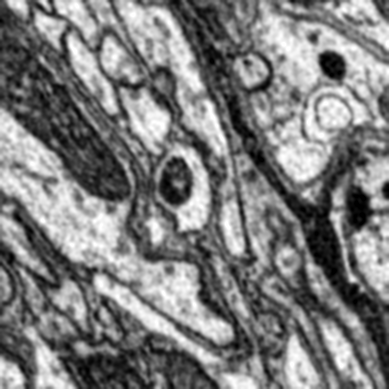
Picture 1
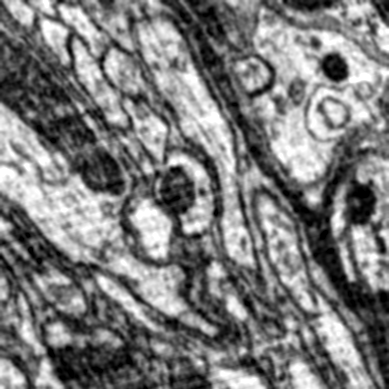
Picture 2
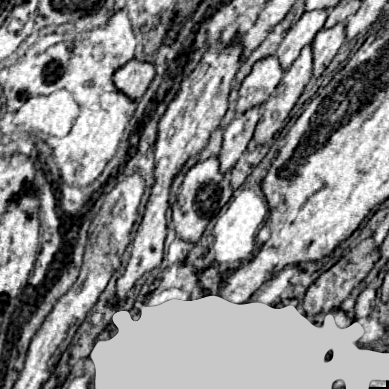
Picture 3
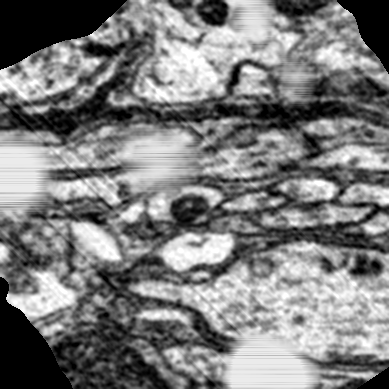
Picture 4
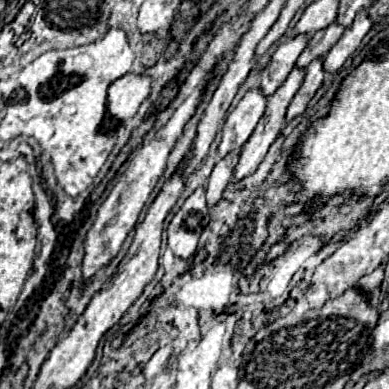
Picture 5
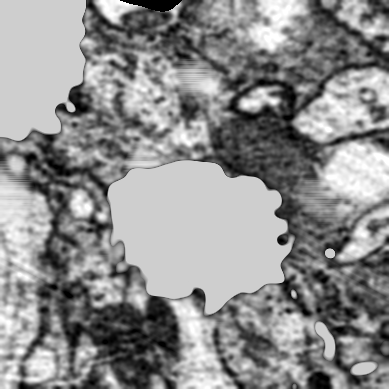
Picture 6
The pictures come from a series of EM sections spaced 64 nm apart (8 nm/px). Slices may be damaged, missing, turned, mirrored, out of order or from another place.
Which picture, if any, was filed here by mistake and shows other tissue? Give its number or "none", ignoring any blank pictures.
6

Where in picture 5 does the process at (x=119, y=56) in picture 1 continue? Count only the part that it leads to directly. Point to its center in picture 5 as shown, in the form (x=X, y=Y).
(x=240, y=124)

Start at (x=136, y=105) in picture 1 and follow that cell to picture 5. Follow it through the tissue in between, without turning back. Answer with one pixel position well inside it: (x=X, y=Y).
(x=219, y=179)

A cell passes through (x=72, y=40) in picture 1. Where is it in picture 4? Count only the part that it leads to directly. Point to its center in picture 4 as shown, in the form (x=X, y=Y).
(x=285, y=218)

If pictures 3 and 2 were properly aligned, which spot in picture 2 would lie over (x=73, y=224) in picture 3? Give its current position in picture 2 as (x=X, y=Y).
(x=315, y=224)

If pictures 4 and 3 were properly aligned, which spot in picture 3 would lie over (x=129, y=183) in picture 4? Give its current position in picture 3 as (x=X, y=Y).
(x=148, y=241)

